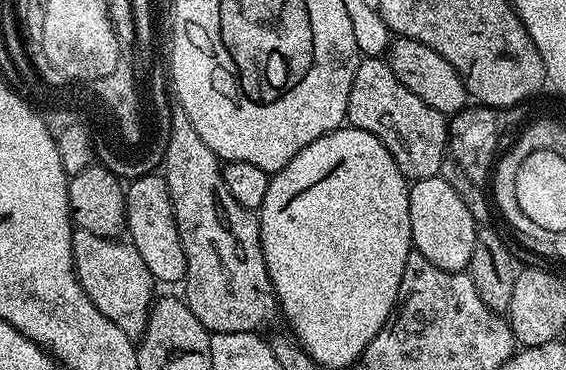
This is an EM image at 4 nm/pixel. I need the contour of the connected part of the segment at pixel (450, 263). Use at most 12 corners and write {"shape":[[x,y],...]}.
{"shape":[[438,176],[412,181],[415,252],[465,272],[478,224]]}

